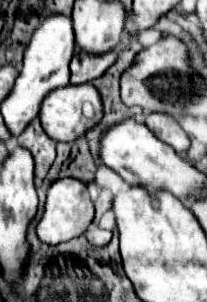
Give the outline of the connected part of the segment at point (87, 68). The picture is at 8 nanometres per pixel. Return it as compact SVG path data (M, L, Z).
M119 46L101 56L77 52L71 60L71 84L85 84L85 82L91 82L97 76L101 76L115 62L117 52L119 52Z

